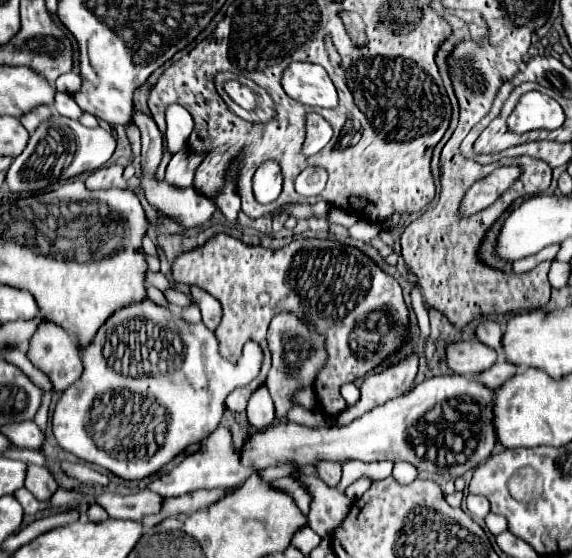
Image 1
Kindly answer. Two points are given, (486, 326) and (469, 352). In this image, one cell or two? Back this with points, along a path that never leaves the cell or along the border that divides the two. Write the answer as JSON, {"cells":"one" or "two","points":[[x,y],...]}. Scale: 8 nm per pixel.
{"cells":"two","points":[[478,340],[482,341],[485,345],[491,346],[496,352],[498,352],[498,360]]}

